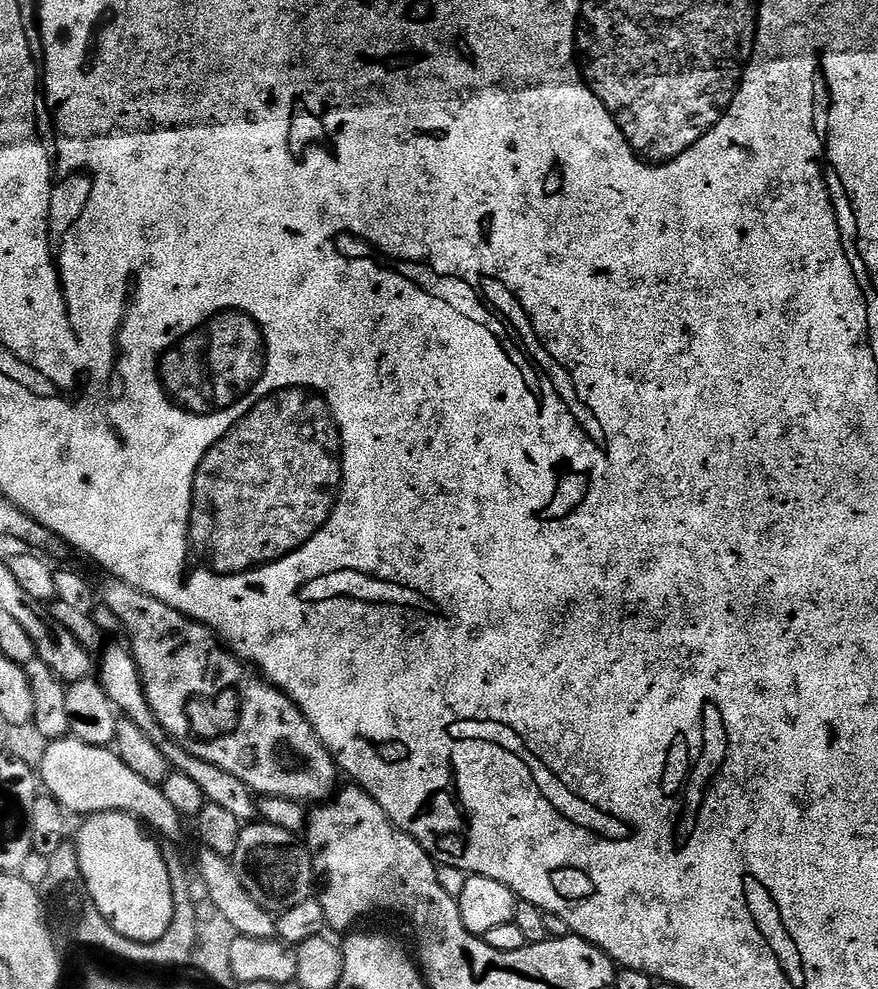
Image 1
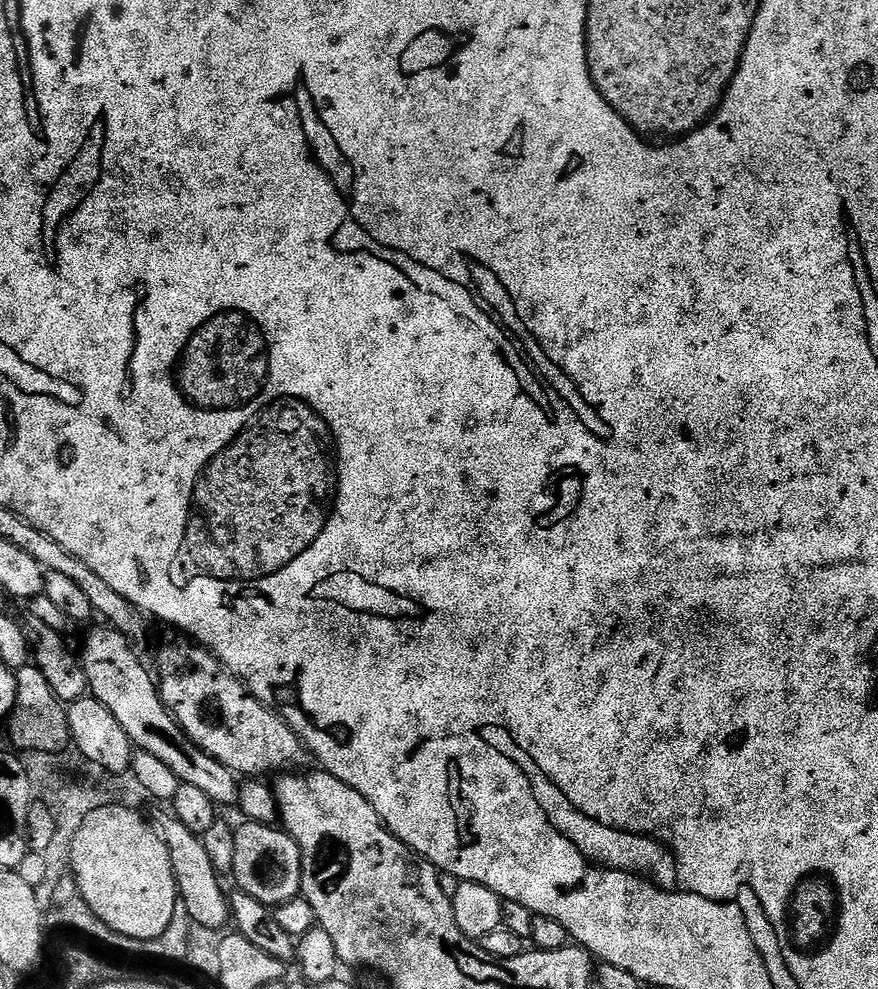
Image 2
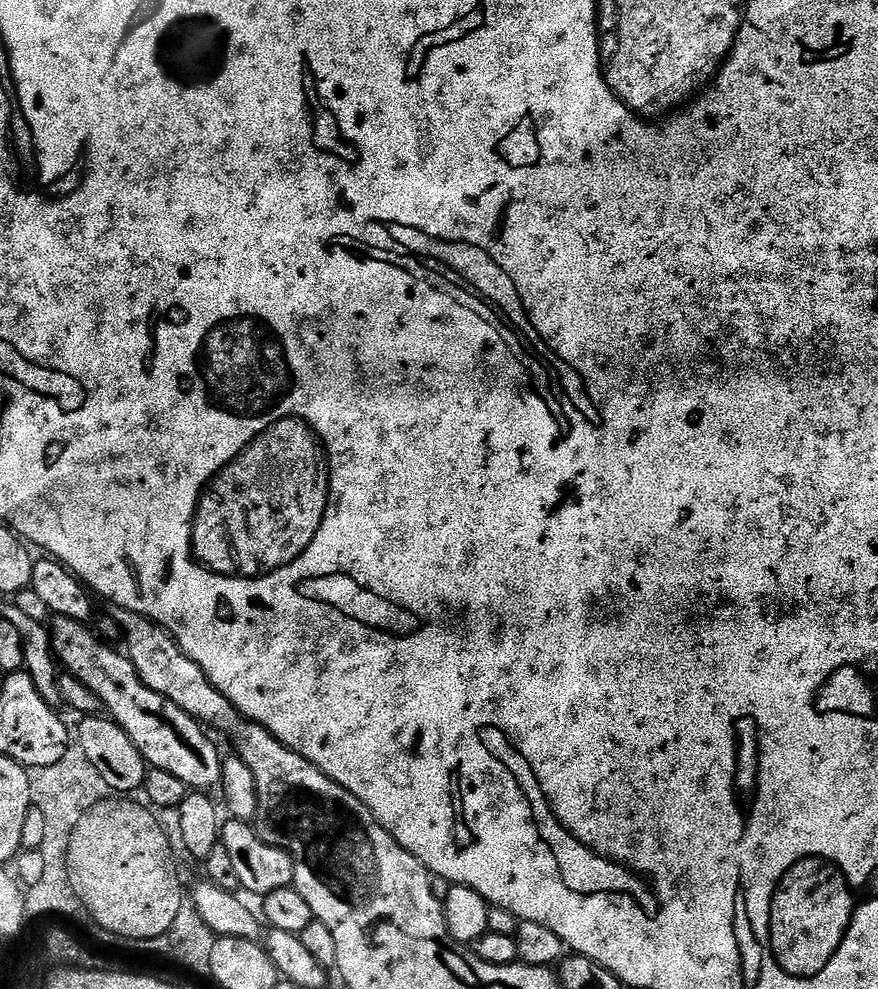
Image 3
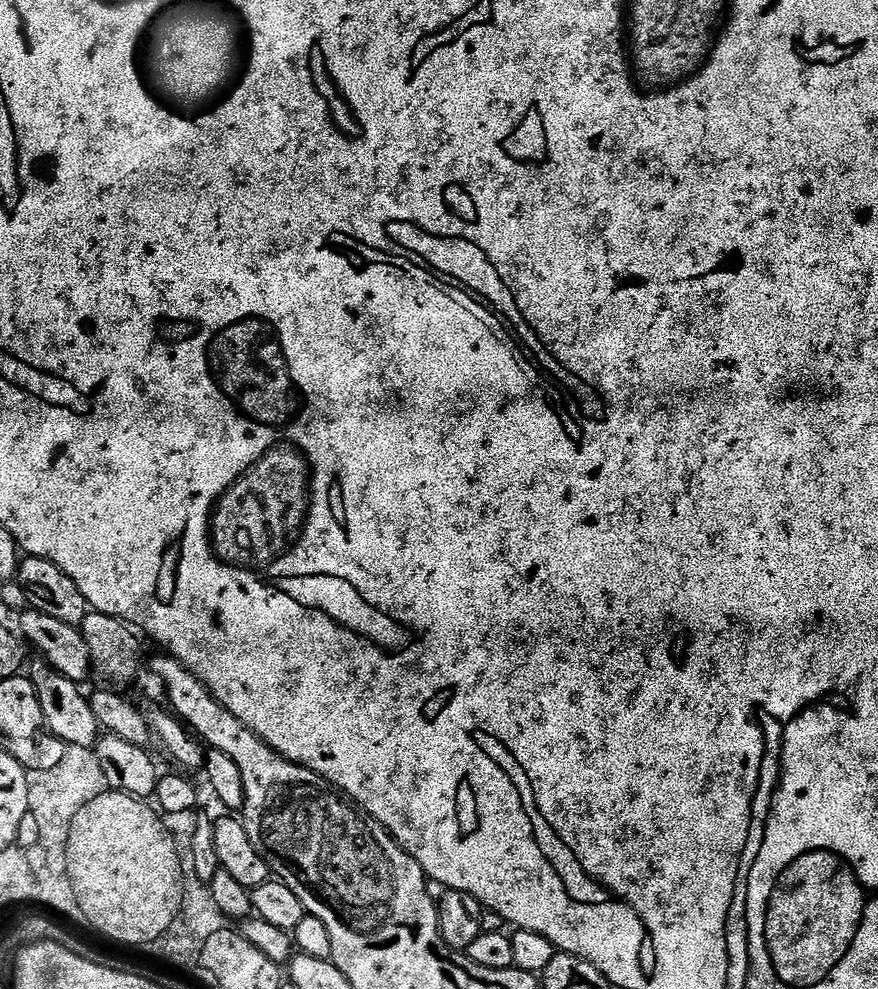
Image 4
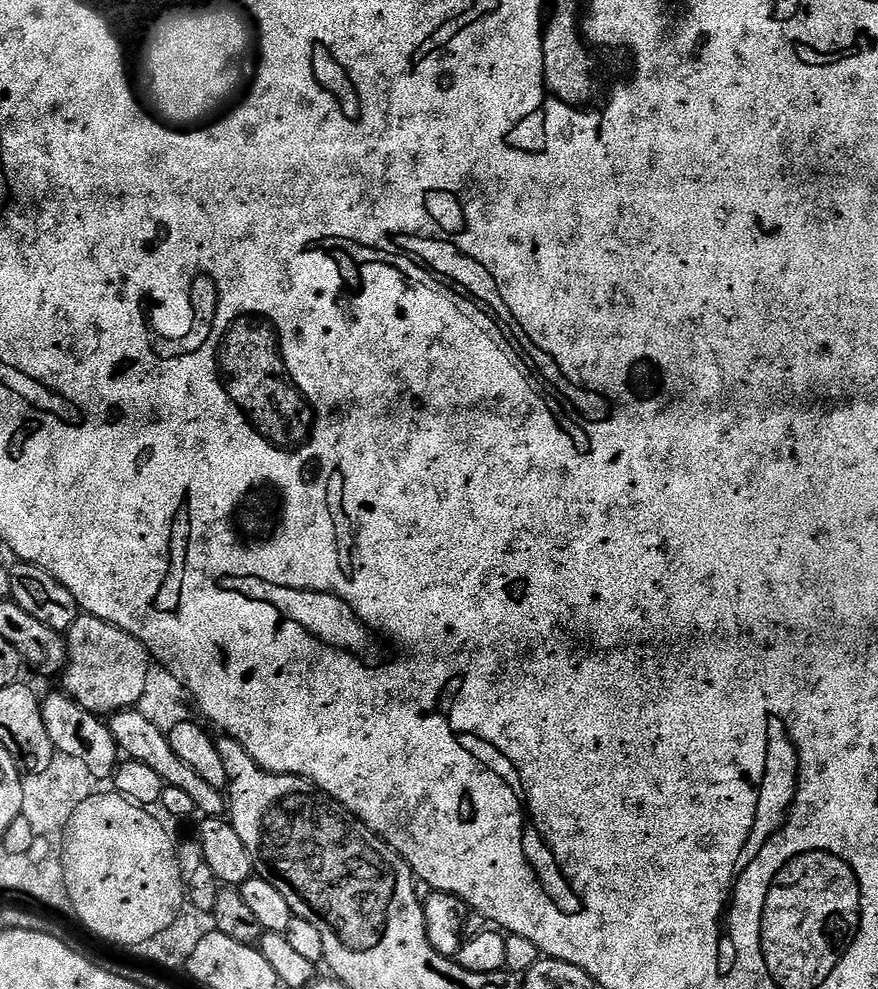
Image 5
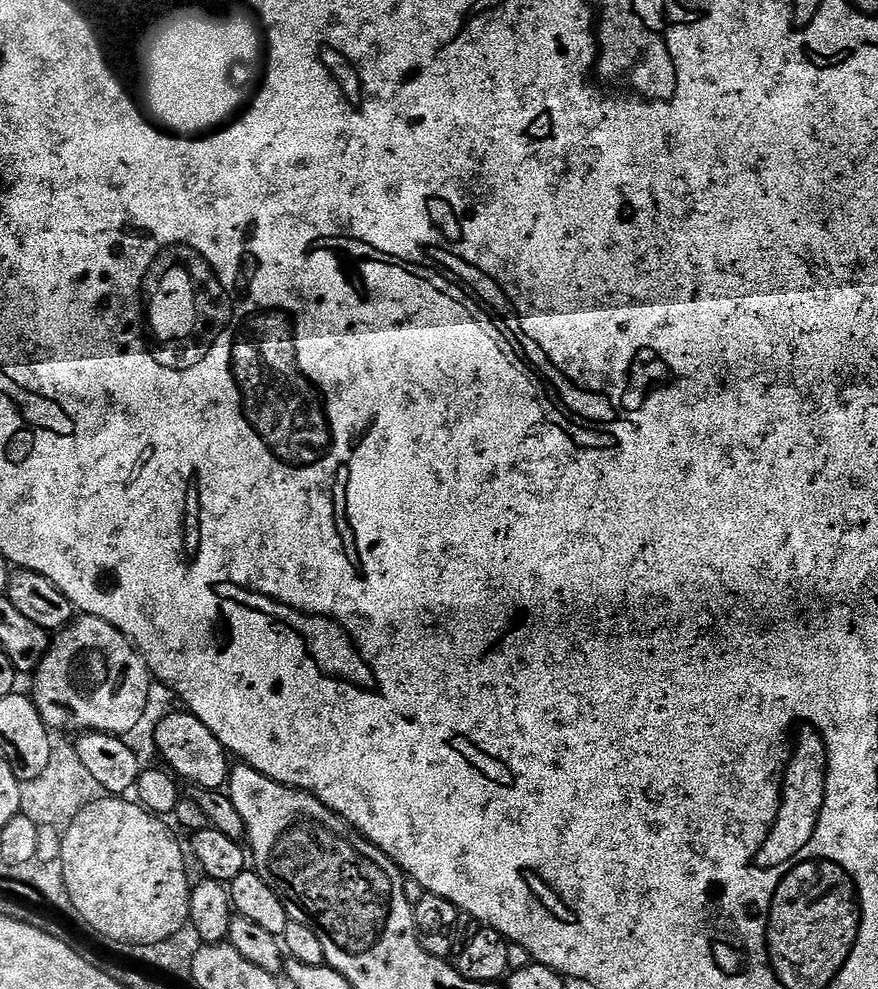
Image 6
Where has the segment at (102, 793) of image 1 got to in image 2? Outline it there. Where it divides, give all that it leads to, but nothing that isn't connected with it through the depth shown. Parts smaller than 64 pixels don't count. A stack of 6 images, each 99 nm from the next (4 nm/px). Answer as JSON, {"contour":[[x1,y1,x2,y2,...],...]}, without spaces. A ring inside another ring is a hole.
{"contour":[[167,814,158,823,164,844,170,850,172,868,175,871,175,880,178,898,184,901,193,925,205,931,221,931,231,921,231,903,227,893,223,892,218,879,216,867,210,862,204,841,201,837,190,832,175,816]]}

